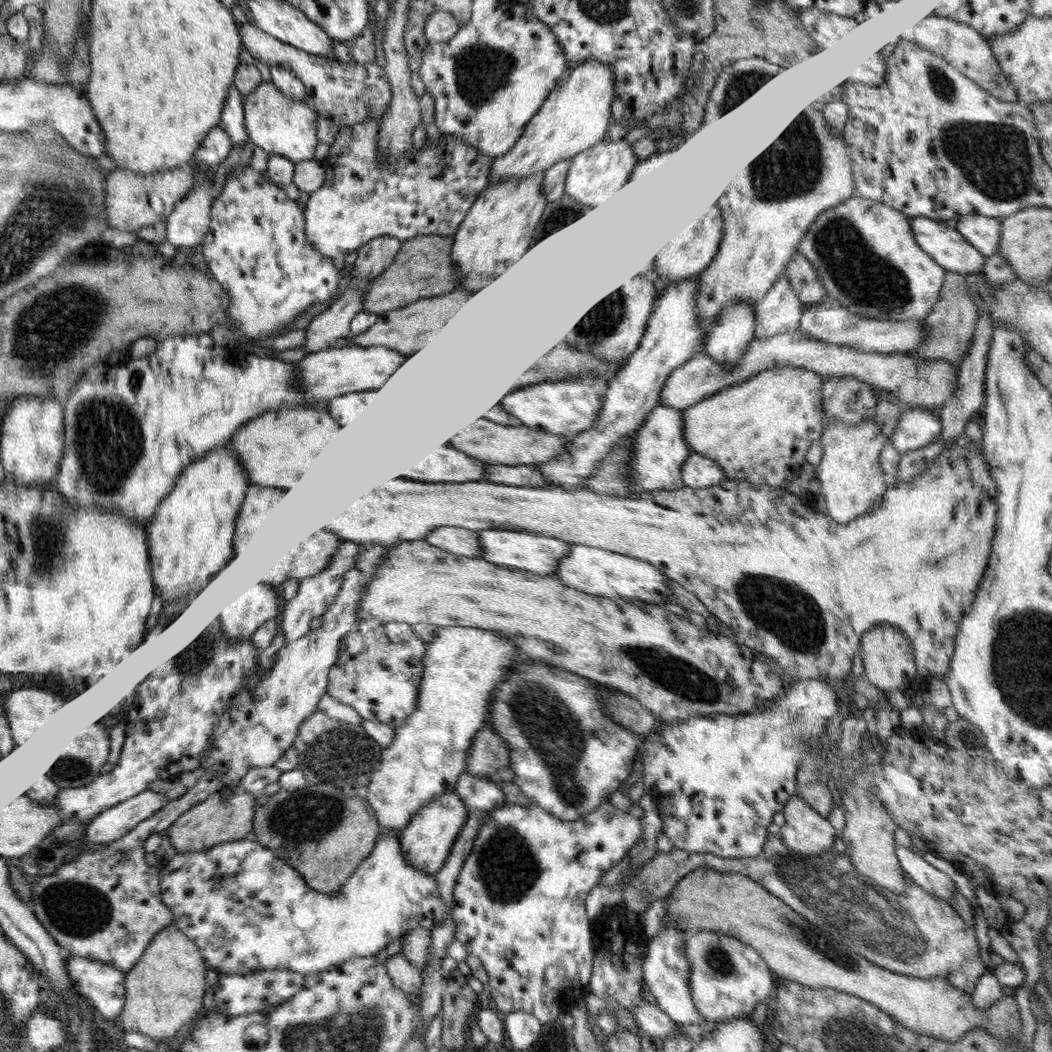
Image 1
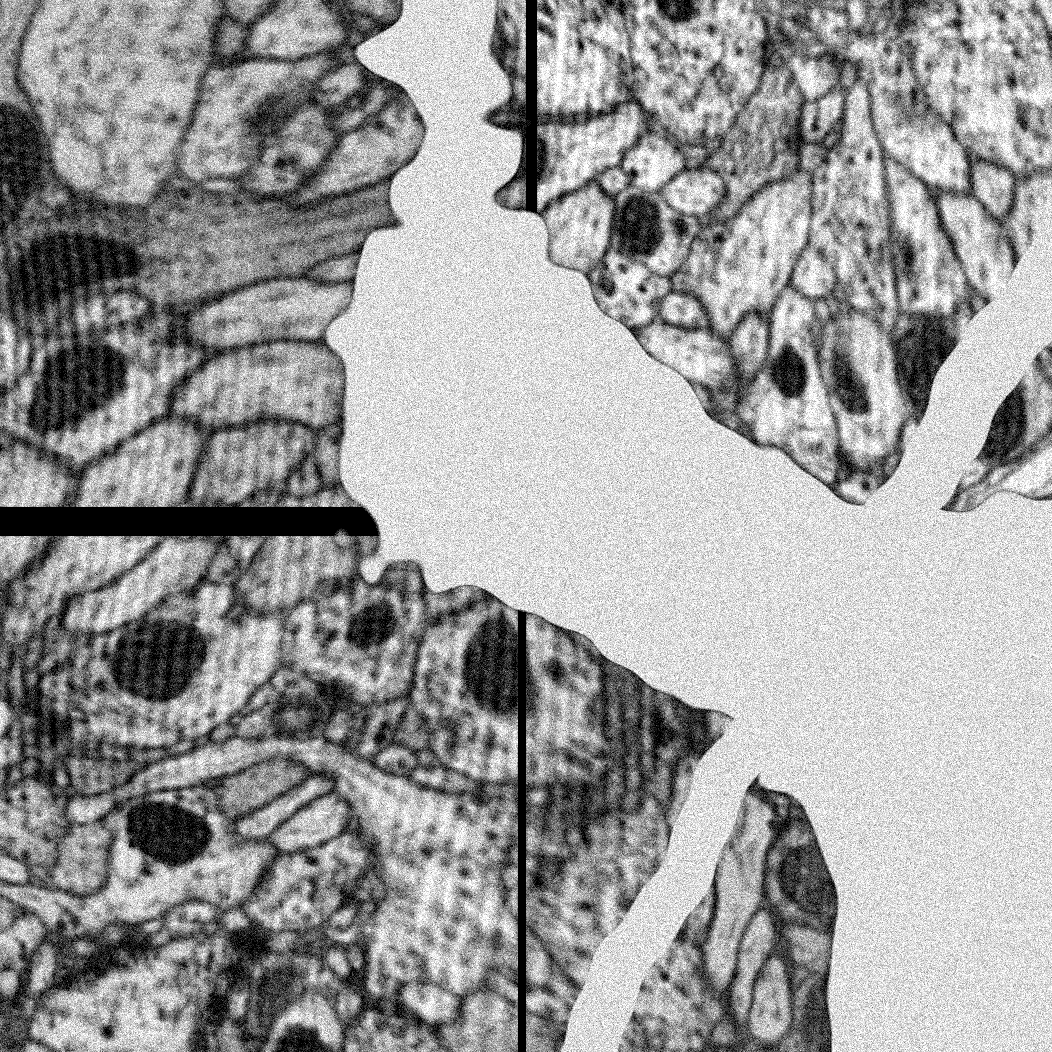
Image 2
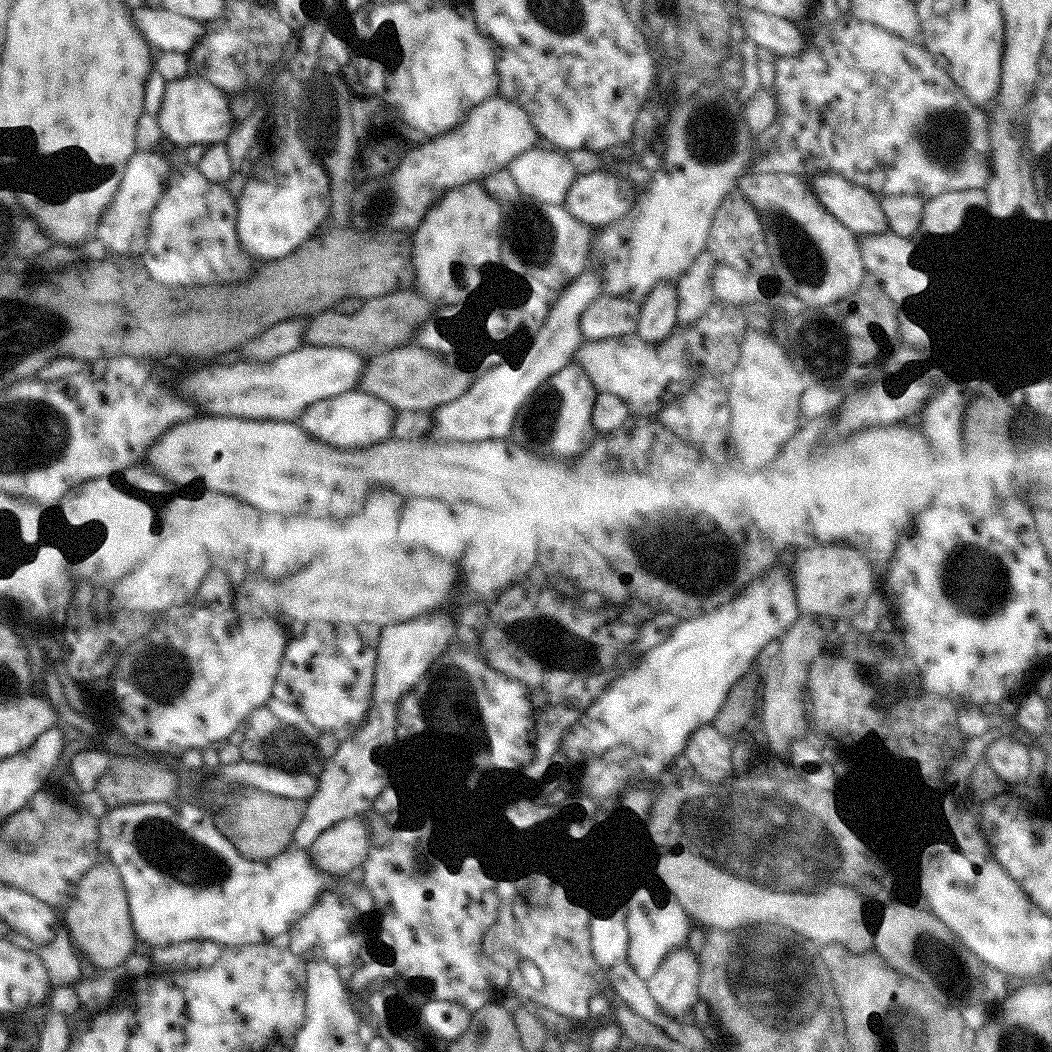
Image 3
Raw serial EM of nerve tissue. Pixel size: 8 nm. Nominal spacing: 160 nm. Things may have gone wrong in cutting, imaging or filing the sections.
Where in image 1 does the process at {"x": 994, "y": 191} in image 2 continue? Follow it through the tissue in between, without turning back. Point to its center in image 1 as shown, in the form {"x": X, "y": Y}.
{"x": 981, "y": 231}

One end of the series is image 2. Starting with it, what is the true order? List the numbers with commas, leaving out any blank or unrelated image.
2, 3, 1

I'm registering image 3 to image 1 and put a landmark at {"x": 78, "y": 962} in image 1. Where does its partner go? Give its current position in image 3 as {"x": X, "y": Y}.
{"x": 21, "y": 903}

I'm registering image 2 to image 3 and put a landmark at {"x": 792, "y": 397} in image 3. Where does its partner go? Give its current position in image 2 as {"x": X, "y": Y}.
{"x": 897, "y": 417}

